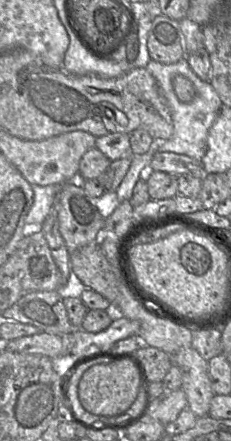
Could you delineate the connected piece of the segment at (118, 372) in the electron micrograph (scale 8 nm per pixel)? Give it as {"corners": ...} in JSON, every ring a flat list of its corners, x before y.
{"corners":[[129,360,107,361,90,367,78,384,78,398,82,407,98,416,116,416,133,404,138,394,138,372]]}

